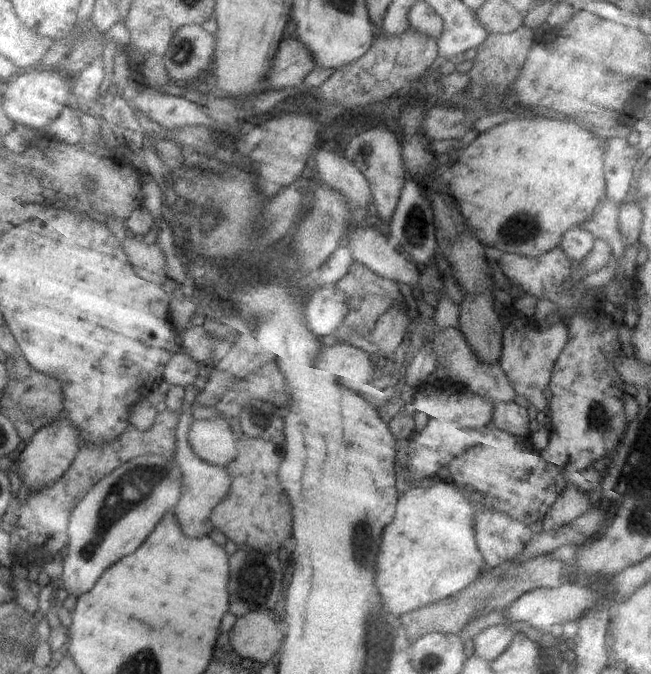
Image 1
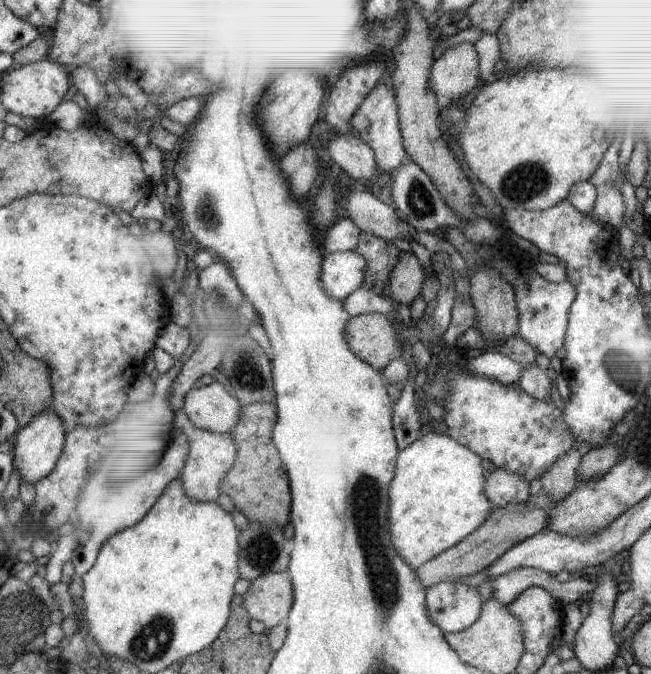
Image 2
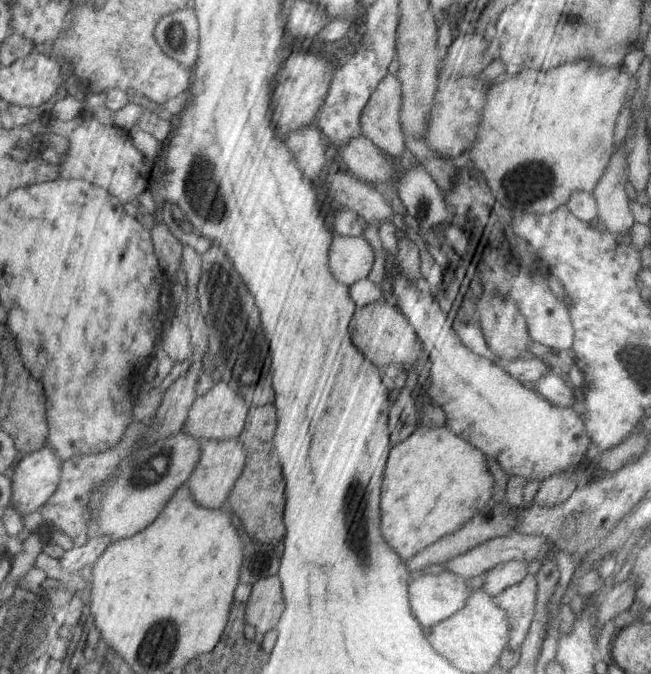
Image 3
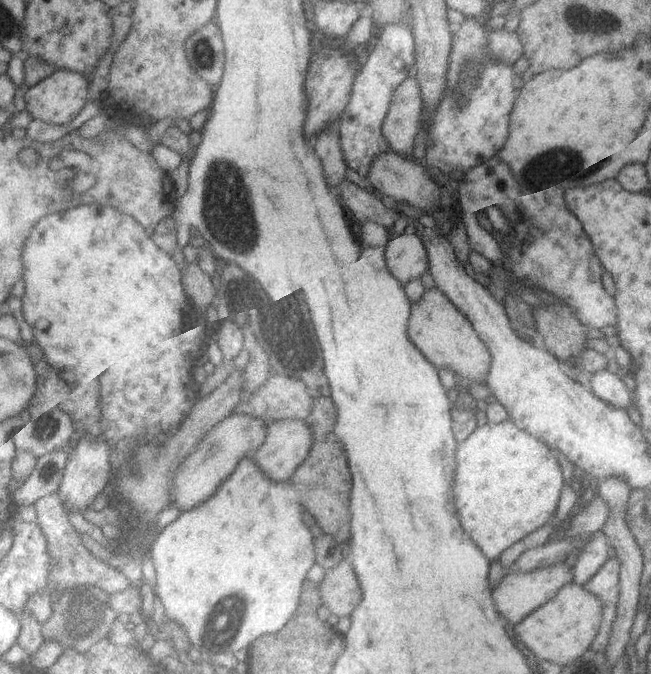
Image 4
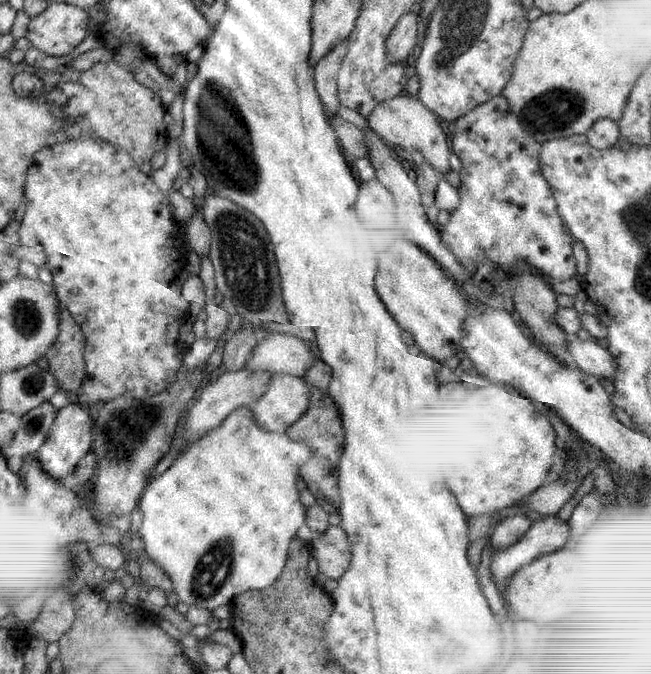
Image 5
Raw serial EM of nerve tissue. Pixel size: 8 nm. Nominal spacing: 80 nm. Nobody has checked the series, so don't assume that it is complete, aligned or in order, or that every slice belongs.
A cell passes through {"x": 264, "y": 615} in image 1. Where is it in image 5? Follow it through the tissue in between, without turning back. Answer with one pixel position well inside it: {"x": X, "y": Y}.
{"x": 333, "y": 552}

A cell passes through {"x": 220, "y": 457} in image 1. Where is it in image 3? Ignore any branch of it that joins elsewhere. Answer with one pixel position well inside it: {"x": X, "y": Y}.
{"x": 219, "y": 414}

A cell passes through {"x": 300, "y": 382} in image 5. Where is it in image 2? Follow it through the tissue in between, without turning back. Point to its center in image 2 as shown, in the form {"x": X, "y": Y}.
{"x": 211, "y": 455}

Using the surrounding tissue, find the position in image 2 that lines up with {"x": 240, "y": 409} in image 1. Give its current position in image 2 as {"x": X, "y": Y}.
{"x": 232, "y": 376}

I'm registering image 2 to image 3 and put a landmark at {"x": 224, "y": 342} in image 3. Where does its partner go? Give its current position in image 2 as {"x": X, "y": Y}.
{"x": 222, "y": 345}

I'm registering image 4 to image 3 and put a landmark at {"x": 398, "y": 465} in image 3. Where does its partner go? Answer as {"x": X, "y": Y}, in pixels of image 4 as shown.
{"x": 467, "y": 460}

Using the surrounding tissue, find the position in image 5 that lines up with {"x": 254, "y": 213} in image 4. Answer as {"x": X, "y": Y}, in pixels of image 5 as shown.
{"x": 250, "y": 150}

